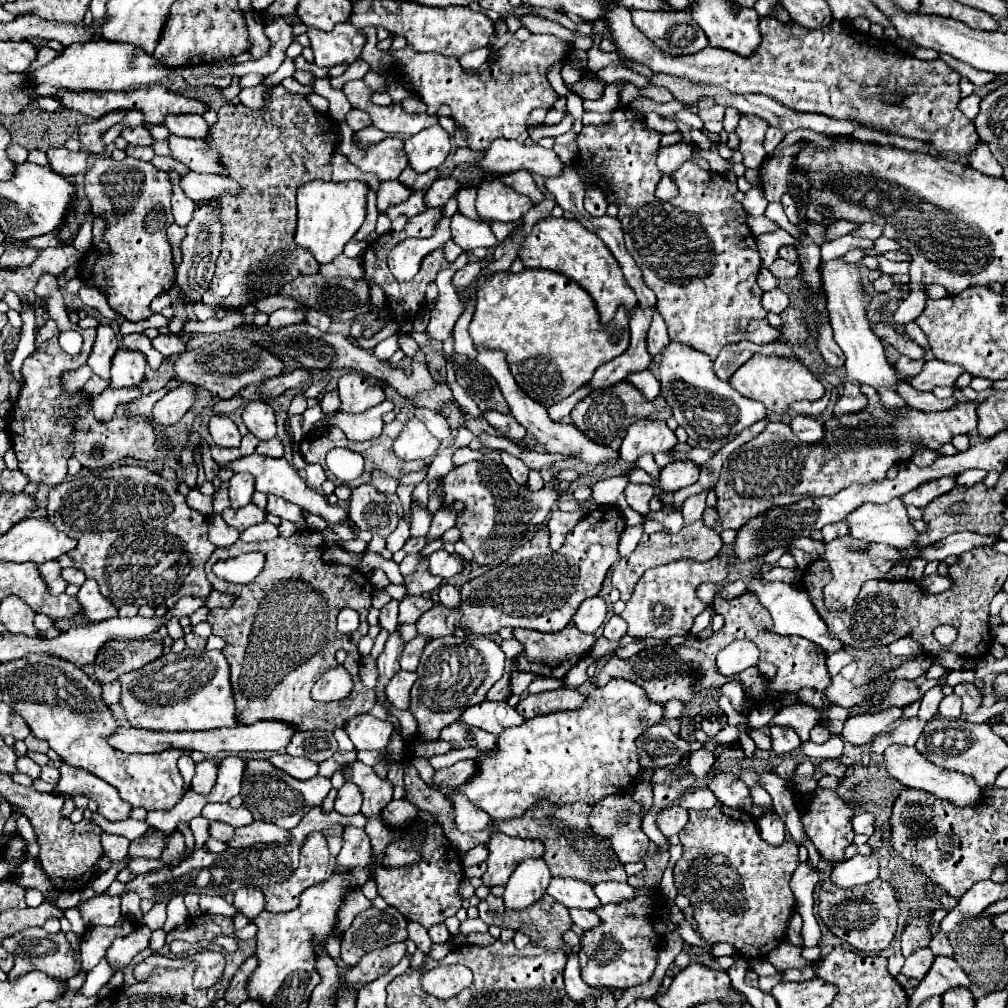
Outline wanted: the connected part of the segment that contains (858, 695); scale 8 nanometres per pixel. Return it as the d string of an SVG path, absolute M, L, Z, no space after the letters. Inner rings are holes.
M836 674L836 676L832 676L832 682L824 690L824 694L828 696L828 700L832 704L854 706L854 704L868 700L874 694L874 690L876 690L876 684L871 683L856 688L850 680L844 680L840 674Z

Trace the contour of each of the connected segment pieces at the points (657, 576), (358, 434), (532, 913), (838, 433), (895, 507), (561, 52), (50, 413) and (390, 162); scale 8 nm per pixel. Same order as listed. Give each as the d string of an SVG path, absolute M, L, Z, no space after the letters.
M718 552L712 560L696 562L692 558L682 558L664 566L650 568L638 580L632 598L626 602L624 612L620 614L628 622L628 636L642 638L670 638L688 634L694 618L702 614L708 604L702 604L696 596L696 588L702 582L724 584L728 578L728 552Z
M384 400L382 404L362 412L362 414L340 414L334 412L334 418L330 420L330 426L340 426L348 440L352 442L364 442L381 435L384 426L382 416L386 412L394 410L394 402Z
M546 894L544 900L528 908L506 910L502 928L524 932L532 938L532 944L538 944L542 948L568 948L562 942L562 934L570 930L570 924L572 920L568 908Z
M868 388L868 406L860 412L844 414L844 416L830 416L824 422L826 434L820 444L804 444L796 438L796 434L790 430L784 422L770 422L762 434L758 434L748 444L740 446L730 454L730 458L724 462L724 468L720 470L720 480L716 482L716 496L718 496L718 514L724 528L738 530L744 526L750 518L760 516L772 508L778 506L790 506L804 498L820 498L820 496L834 496L836 492L844 490L850 484L872 484L886 478L886 472L894 464L902 464L904 460L912 458L912 452L916 452L916 444L922 444L924 448L938 450L942 444L950 442L956 434L968 434L976 428L976 404L970 400L958 402L954 408L942 410L942 412L922 412L904 408L904 412L892 412L890 408L884 408L880 404L880 398L872 388Z
M900 498L882 506L862 504L846 520L850 536L866 542L882 542L894 548L908 548L918 536L918 532L908 522L908 514Z
M532 34L528 40L510 40L498 50L498 62L490 64L478 74L466 74L456 58L442 54L420 54L410 46L392 52L396 56L396 78L404 80L408 90L420 94L428 106L428 114L436 114L442 104L452 108L452 120L466 128L468 146L472 150L488 148L492 140L508 138L524 142L528 138L526 118L534 108L550 110L558 100L546 80L546 72L552 64L568 60L568 46L550 34Z
M42 276L36 286L38 298L40 298L40 292L50 292L48 314L52 320L56 320L58 330L60 332L78 330L84 338L84 346L78 356L70 356L60 348L58 336L54 336L54 338L46 340L38 352L30 354L24 360L24 368L22 368L24 384L22 384L20 396L12 404L10 414L4 418L6 432L12 438L12 446L18 456L18 462L20 462L20 470L30 478L30 482L56 486L56 484L64 482L64 478L66 478L66 462L70 456L76 456L82 462L82 466L88 470L106 468L106 464L112 464L126 456L132 456L132 458L138 458L144 462L156 462L158 446L154 440L154 428L144 416L128 414L124 404L118 404L112 420L102 422L102 420L94 418L94 412L92 412L94 402L84 392L64 390L64 386L60 382L62 374L86 364L92 344L94 344L94 338L96 338L96 330L94 328L82 330L70 322L66 304L64 304L64 296L56 284L56 276Z
M340 122L340 146L338 152L358 166L362 172L378 174L380 182L396 180L404 166L408 164L408 156L404 156L404 140L400 136L386 136L382 142L372 144L368 148L358 148L352 142L353 131L348 124Z

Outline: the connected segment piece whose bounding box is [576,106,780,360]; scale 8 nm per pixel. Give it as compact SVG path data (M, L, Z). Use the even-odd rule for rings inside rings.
M630 106L612 112L604 128L584 126L576 141L581 167L588 170L588 166L594 166L608 178L612 192L608 202L620 206L626 250L642 270L646 286L656 294L658 312L668 326L670 340L688 344L716 360L726 344L742 340L770 344L780 338L780 330L768 324L768 312L760 306L762 290L756 284L760 256L744 220L746 212L734 200L736 184L718 172L708 172L694 164L684 166L684 182L682 178L680 182L678 178L674 180L680 188L678 198L668 202L654 198L656 184L662 178L656 166L660 134L650 130L644 114Z

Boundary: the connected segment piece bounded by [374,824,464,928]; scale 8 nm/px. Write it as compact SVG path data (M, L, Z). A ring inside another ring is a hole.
M434 824L432 828L424 828L422 834L424 840L420 842L420 852L424 860L408 864L404 868L376 866L374 880L378 884L378 894L388 902L388 906L396 908L406 920L430 928L434 924L442 924L446 918L454 916L462 908L460 882L464 870L458 858L458 850L448 844L448 838L438 824Z

